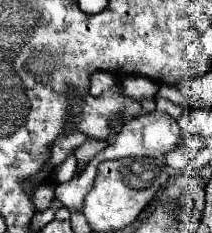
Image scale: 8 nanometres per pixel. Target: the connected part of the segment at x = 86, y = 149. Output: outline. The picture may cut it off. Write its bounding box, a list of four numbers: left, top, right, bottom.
[75,139,107,163]

